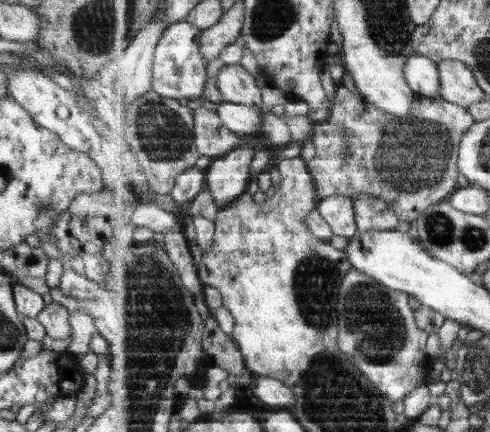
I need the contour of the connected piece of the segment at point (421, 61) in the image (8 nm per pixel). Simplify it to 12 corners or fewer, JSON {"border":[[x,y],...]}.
{"border":[[416,51],[408,62],[408,82],[416,92],[442,97],[436,60]]}

